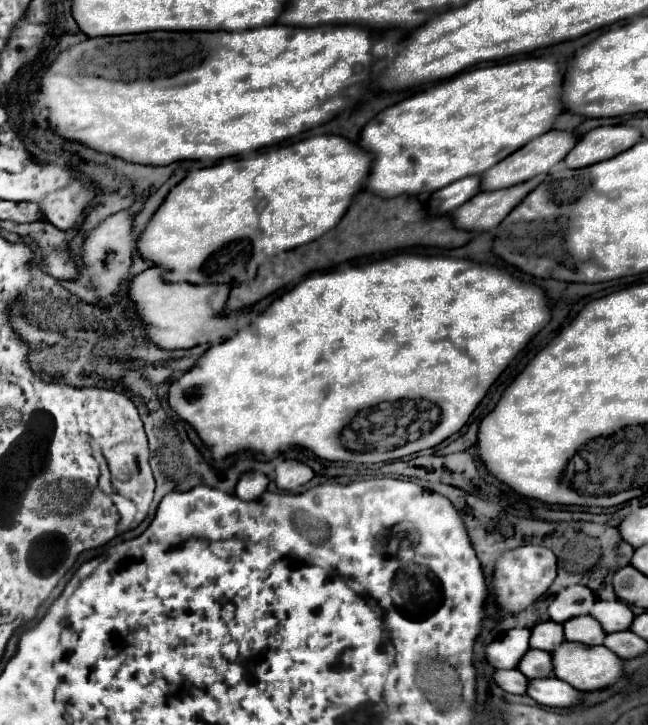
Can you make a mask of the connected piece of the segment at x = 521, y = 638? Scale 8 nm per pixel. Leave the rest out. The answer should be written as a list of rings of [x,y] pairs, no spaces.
[[[514,628],[486,648],[486,658],[494,668],[506,668],[506,670],[518,668],[518,660],[522,660],[524,654],[530,650],[528,640],[530,630]]]

